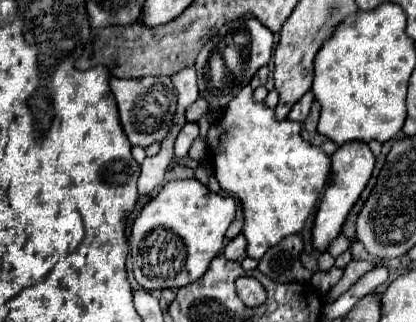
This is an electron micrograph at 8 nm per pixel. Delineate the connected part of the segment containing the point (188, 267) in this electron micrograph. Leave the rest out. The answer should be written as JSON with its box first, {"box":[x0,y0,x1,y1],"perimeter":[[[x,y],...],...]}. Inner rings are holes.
{"box":[130,178,236,290],"perimeter":[[[196,178],[168,182],[158,192],[158,196],[142,208],[140,216],[134,220],[134,226],[132,226],[132,238],[130,238],[132,266],[134,266],[134,278],[138,280],[138,284],[146,290],[166,290],[166,288],[174,290],[198,280],[208,270],[208,264],[212,262],[212,258],[218,256],[224,242],[224,234],[230,222],[234,220],[234,212],[236,212],[236,202],[232,196],[214,194],[208,190],[206,184],[202,184]]]}

